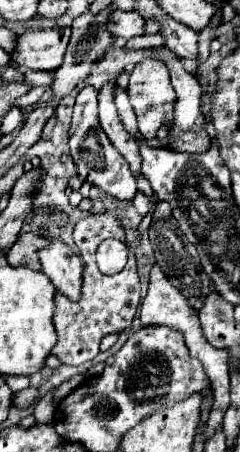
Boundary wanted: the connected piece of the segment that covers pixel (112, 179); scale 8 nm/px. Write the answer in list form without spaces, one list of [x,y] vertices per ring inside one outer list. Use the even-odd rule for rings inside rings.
[[[85,86],[77,96],[73,122],[71,122],[71,130],[69,130],[69,148],[71,148],[71,158],[75,160],[75,166],[77,166],[77,174],[83,180],[101,188],[103,192],[107,192],[109,196],[113,196],[117,200],[133,202],[133,198],[137,194],[135,178],[127,166],[127,162],[123,162],[121,154],[111,146],[111,142],[107,140],[107,136],[99,124],[97,92],[91,86]],[[81,156],[85,156],[85,158],[81,158]],[[87,156],[95,156],[95,158],[87,158]]]

